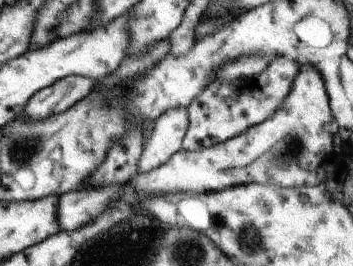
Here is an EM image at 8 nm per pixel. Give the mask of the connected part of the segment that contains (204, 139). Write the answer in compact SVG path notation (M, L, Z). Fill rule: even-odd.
M288 58L271 59L267 68L253 76L239 77L235 80L215 78L210 85L186 108L188 112L188 131L182 148L192 151L223 144L225 141L247 132L253 125L267 120L288 97L293 81L297 78L300 65Z

